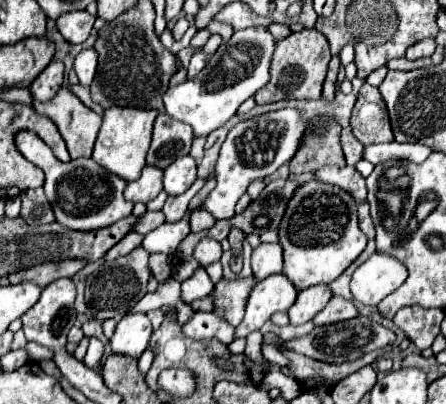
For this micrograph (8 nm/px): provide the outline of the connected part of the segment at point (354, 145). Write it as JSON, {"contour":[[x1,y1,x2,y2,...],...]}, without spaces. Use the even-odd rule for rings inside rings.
{"contour":[[351,127,343,129,343,133,341,133,341,147,343,147,343,155,347,159,347,165,355,165,361,159,363,145,353,137]]}

